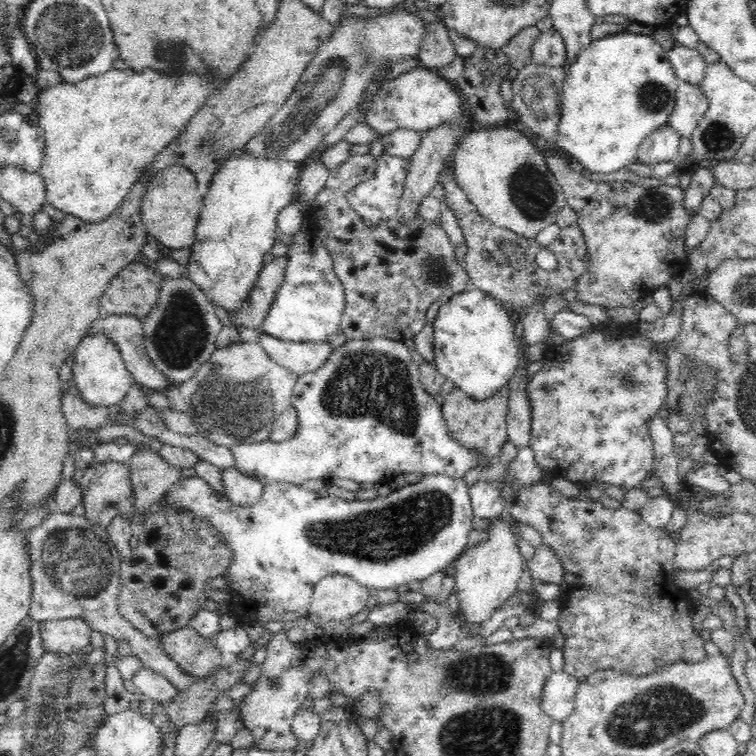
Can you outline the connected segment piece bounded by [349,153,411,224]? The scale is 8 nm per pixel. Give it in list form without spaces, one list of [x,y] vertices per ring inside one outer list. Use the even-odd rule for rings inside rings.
[[[388,153],[377,160],[376,176],[356,186],[349,195],[350,204],[367,224],[376,224],[397,212],[411,165],[411,157],[402,158]]]

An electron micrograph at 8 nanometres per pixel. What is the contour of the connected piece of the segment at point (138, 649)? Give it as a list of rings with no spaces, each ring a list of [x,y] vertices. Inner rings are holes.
[[[58,510],[42,521],[42,524],[32,527],[22,536],[22,543],[28,556],[30,564],[30,578],[33,586],[33,597],[31,600],[30,616],[36,620],[62,620],[65,618],[83,618],[92,629],[100,633],[109,633],[117,640],[127,641],[132,654],[138,656],[144,666],[167,676],[180,690],[186,690],[194,681],[194,678],[186,675],[176,665],[174,659],[170,658],[164,649],[158,647],[159,640],[144,637],[140,631],[136,631],[130,623],[122,619],[116,607],[116,596],[120,586],[120,570],[124,560],[120,549],[110,540],[106,528],[92,524],[84,515],[78,516],[71,512]]]

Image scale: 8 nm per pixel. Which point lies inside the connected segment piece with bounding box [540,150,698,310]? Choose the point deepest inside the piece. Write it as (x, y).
(636, 236)

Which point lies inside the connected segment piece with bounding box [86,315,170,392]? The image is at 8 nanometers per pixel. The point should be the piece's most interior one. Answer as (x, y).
(125, 331)

